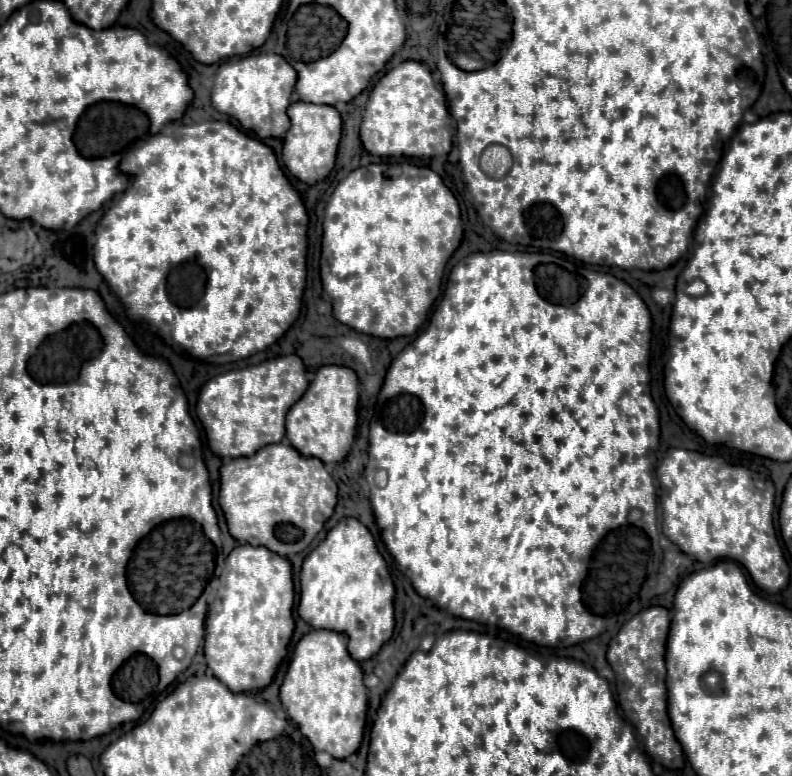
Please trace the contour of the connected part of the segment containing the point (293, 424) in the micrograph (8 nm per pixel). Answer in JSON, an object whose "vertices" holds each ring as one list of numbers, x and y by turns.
{"vertices":[[339,365,321,367,305,395,287,411,287,439,303,457,317,457,323,463,339,463,347,457,357,427,359,381,357,375]]}

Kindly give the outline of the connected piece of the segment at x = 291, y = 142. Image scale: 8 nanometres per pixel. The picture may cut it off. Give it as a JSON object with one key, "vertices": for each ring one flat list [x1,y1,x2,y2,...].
{"vertices":[[295,101,293,105,289,105,287,115,291,119,291,129,285,133,281,159,293,177,307,185,315,185,323,181,335,165,337,145,341,139,341,115,335,107,313,105,303,101]]}

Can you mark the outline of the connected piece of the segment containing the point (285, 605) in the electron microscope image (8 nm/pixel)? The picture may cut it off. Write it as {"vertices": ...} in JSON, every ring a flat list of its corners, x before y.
{"vertices":[[239,545,229,553,219,581,221,581,221,589,207,609,207,623,205,623,207,635,205,635,203,655,205,655,207,667,213,671,213,675,221,683,229,687,229,691,245,693,245,691,265,689,271,683,279,663,283,661,289,639,295,629,295,623,291,617,291,609,295,601,291,563,285,557,265,547]]}

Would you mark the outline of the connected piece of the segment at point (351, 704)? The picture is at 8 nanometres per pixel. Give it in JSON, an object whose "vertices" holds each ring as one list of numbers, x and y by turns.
{"vertices":[[313,629,303,635,293,649,279,699,289,719,299,725,299,731,309,739,315,751,327,751,335,759,347,759,359,749,365,727,367,687,363,685,359,663,347,653,345,633]]}

